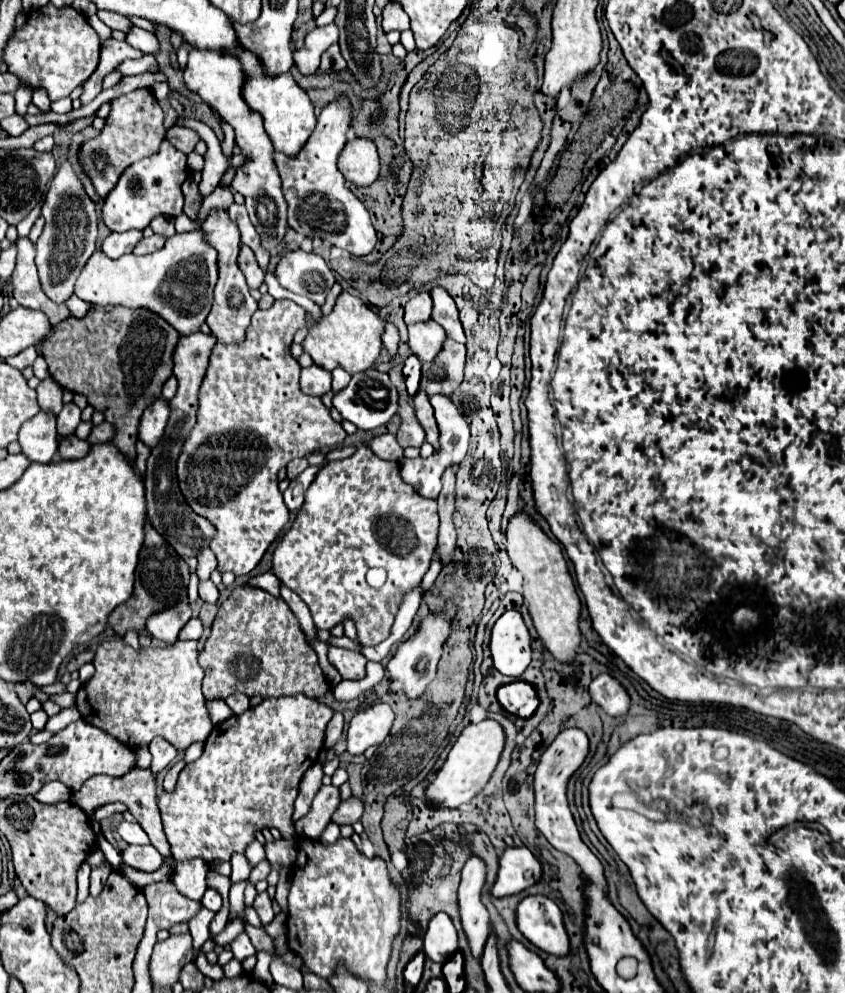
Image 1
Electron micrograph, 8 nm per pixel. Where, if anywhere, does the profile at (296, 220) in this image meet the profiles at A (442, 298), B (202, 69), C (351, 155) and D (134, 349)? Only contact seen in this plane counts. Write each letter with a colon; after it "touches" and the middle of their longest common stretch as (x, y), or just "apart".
A: apart
B: touches (281, 188)
C: touches (338, 165)
D: apart

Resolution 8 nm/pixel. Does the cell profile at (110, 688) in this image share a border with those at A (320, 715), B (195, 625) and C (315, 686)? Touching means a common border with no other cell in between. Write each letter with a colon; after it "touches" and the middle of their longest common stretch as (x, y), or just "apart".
A: touches (209, 733)
B: touches (188, 639)
C: touches (204, 676)

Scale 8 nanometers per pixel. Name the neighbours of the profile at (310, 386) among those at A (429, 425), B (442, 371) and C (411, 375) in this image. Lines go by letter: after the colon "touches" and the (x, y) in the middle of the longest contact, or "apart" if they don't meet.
A: apart
B: apart
C: apart

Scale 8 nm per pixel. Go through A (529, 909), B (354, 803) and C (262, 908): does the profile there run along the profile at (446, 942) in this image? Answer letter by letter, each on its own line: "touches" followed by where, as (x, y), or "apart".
A: apart
B: apart
C: apart

